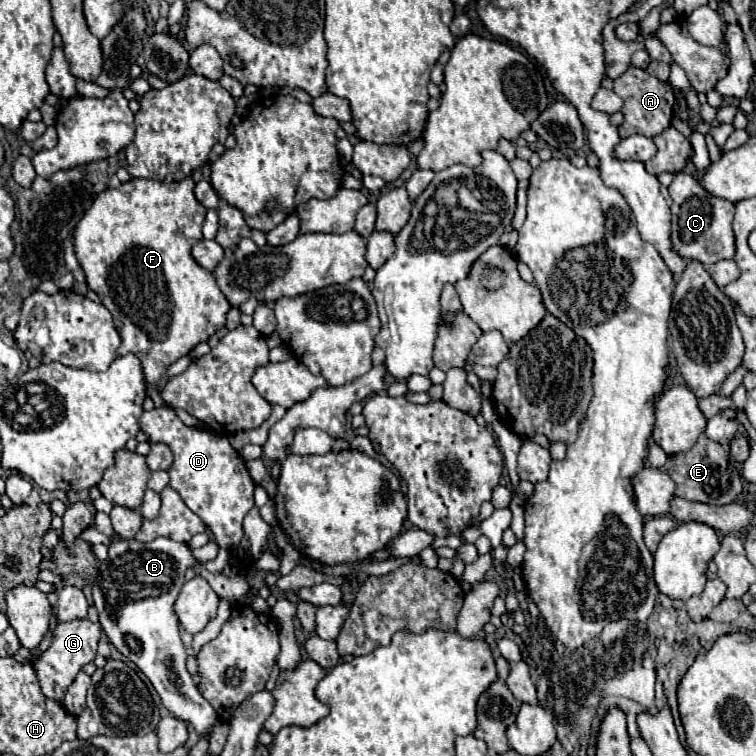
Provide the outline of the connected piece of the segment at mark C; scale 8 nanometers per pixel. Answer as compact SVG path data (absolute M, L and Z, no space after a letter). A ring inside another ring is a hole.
M688 171L674 175L672 185L668 187L672 197L672 249L684 259L696 259L704 265L712 265L720 259L734 257L734 203L720 197L712 197L702 185L700 179Z

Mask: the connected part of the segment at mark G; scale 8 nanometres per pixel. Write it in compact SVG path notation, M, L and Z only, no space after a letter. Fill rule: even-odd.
M76 619L76 621L68 621L68 623L58 623L52 629L50 647L44 653L40 653L40 657L34 663L34 669L36 669L36 675L38 675L38 685L40 685L42 693L48 699L52 699L56 703L62 703L68 685L76 679L76 675L82 671L82 667L86 663L94 661L100 635L102 635L100 625L96 625L96 623L88 621L88 619Z

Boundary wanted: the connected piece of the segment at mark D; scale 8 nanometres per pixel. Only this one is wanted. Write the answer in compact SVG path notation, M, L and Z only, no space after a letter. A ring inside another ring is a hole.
M170 407L142 413L140 429L146 433L148 441L160 441L172 449L174 463L168 469L170 487L176 489L188 509L208 525L208 529L214 533L216 543L220 547L238 545L244 537L242 519L254 507L256 487L244 465L242 455L232 449L224 435L212 431L198 431L196 427L184 425L178 419L176 411Z

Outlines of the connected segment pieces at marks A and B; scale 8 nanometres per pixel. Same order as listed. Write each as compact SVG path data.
M630 67L624 75L620 75L614 81L614 91L624 99L624 107L622 107L624 123L618 127L622 137L630 137L636 133L646 137L656 137L670 127L674 117L674 105L676 105L676 97L670 83L662 83L656 77L648 75L646 71L638 67Z
M98 513L94 525L100 533L110 537L108 559L98 565L98 577L92 583L94 607L100 615L100 625L110 643L150 679L162 705L178 719L194 725L198 733L210 733L218 719L212 705L200 695L186 671L186 649L180 639L180 623L174 613L174 601L184 585L188 567L200 563L194 559L186 543L158 537L150 543L136 539L122 539L114 533L110 517Z

